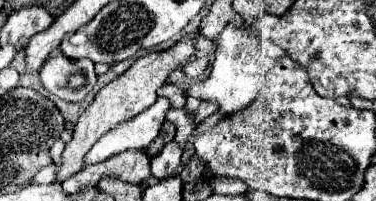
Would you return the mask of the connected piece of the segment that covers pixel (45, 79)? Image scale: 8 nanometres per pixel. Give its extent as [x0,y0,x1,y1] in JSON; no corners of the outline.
[39,55,97,101]

